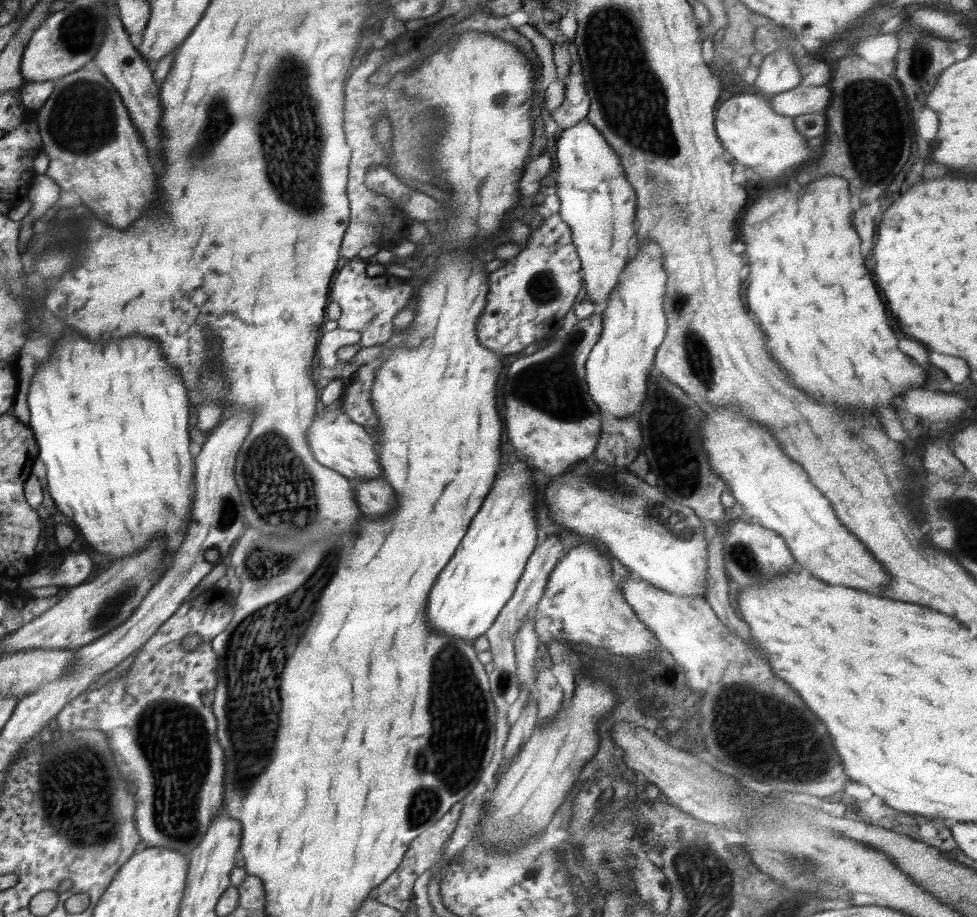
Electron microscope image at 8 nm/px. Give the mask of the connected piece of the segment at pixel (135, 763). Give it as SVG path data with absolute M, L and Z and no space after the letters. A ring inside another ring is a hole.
M213 586L211 589L200 593L197 597L182 603L180 607L178 607L178 610L174 611L174 613L158 627L156 633L140 646L137 650L138 654L136 654L136 659L126 674L112 679L112 681L107 682L101 688L80 693L79 697L70 702L70 704L68 704L56 717L57 735L63 736L64 734L72 733L72 731L76 729L96 729L106 733L106 737L110 739L112 750L116 750L118 756L124 760L124 762L120 762L120 774L124 774L124 778L128 778L128 782L134 782L136 788L138 788L138 790L136 790L136 802L140 802L140 810L136 810L136 822L140 822L137 827L144 839L145 847L162 847L176 850L187 855L192 854L192 850L200 844L204 835L206 835L206 829L208 829L208 825L210 825L214 813L218 813L216 809L223 804L226 761L224 761L224 749L222 749L222 745L218 743L217 718L214 716L212 710L215 698L214 691L216 691L216 683L218 683L218 678L216 678L216 667L218 667L216 657L218 656L216 656L216 652L212 648L212 639L226 630L228 623L232 620L232 615L234 614L234 600L235 596L232 595L228 589L222 590ZM196 634L200 636L200 640L202 641L197 648L187 652L186 649L182 647L182 640L184 640L186 636L196 636Z

